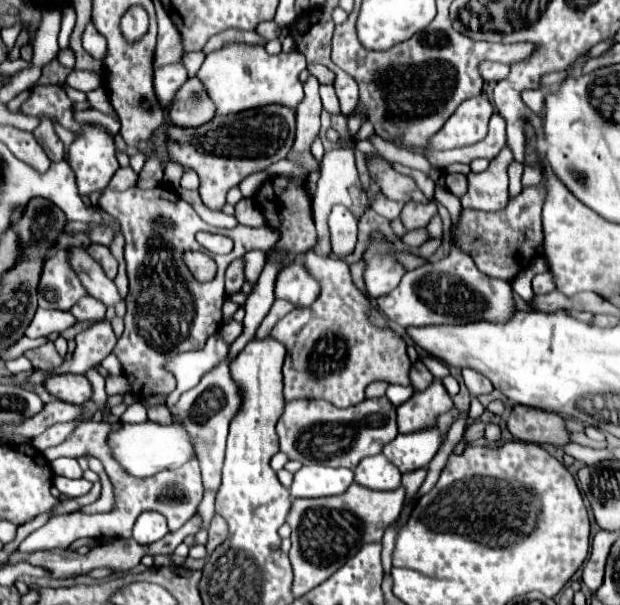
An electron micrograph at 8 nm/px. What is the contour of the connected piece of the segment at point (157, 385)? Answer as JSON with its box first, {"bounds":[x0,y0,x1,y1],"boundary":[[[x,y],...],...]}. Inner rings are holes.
{"bounds":[99,186,279,398],"boundary":[[[157,186],[153,190],[139,190],[139,188],[129,188],[127,192],[109,192],[105,190],[103,196],[99,198],[99,206],[113,216],[119,226],[121,232],[125,236],[125,264],[127,264],[127,276],[129,276],[129,294],[127,294],[127,314],[125,314],[125,330],[121,334],[121,338],[117,340],[113,354],[117,356],[117,360],[121,362],[123,374],[129,380],[131,386],[131,394],[135,394],[137,398],[149,398],[149,394],[169,394],[175,390],[175,380],[171,374],[165,372],[165,362],[181,350],[201,350],[207,342],[209,336],[217,334],[217,330],[221,328],[221,306],[225,302],[225,288],[223,288],[223,274],[225,268],[229,266],[229,262],[241,258],[245,252],[249,250],[263,250],[269,252],[275,242],[279,240],[279,234],[275,230],[271,230],[269,226],[261,226],[261,228],[249,228],[249,226],[235,226],[231,230],[227,228],[215,228],[211,224],[205,224],[199,214],[193,210],[191,204],[187,204],[185,200],[179,198],[179,194],[165,186]],[[155,218],[169,218],[175,222],[175,226],[171,230],[163,230],[163,228],[155,228],[153,220]],[[201,230],[209,230],[209,232],[217,232],[217,234],[225,234],[229,238],[233,238],[235,248],[231,254],[225,256],[215,256],[215,264],[217,264],[217,276],[211,282],[199,282],[193,278],[193,274],[189,272],[189,268],[185,266],[185,262],[181,260],[181,254],[185,250],[203,250],[201,244],[197,244],[195,234]]]}

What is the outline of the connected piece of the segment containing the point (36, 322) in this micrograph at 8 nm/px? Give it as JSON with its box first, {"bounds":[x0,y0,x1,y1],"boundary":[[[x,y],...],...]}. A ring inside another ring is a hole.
{"bounds":[27,307,77,338],"boundary":[[[38,307],[35,312],[35,318],[31,320],[29,328],[27,328],[27,336],[29,338],[41,338],[41,336],[49,336],[51,332],[63,332],[65,328],[73,326],[77,320],[73,318],[73,314],[69,311],[61,311],[57,309],[47,309]]]}

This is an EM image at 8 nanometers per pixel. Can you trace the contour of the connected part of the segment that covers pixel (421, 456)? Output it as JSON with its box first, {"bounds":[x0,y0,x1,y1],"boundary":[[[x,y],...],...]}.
{"bounds":[383,408,459,474],"boundary":[[[453,408],[451,412],[439,416],[435,428],[413,432],[407,436],[397,436],[383,448],[383,456],[393,466],[397,466],[401,474],[413,472],[417,468],[425,468],[439,450],[441,434],[449,430],[449,426],[457,416],[459,416],[459,410]]]}

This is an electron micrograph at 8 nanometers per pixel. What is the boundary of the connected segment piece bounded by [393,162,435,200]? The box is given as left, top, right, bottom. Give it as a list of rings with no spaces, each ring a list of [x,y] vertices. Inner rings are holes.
[[[393,164],[395,166],[395,170],[397,172],[401,172],[401,174],[407,174],[407,176],[411,176],[415,182],[417,182],[417,186],[423,190],[423,194],[429,198],[429,200],[433,200],[433,192],[435,192],[435,182],[427,176],[427,174],[423,174],[423,172],[419,172],[419,170],[413,170],[413,168],[407,168],[407,166],[401,166],[401,164]]]

